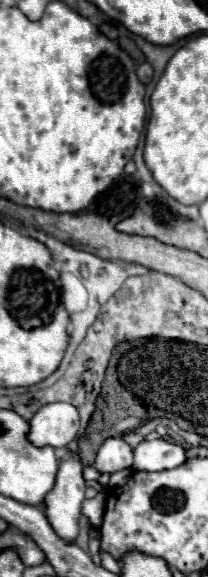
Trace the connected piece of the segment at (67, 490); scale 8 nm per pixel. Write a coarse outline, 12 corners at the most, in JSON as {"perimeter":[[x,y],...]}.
{"perimeter":[[73,454],[59,464],[45,496],[45,516],[55,534],[73,544],[85,500]]}

